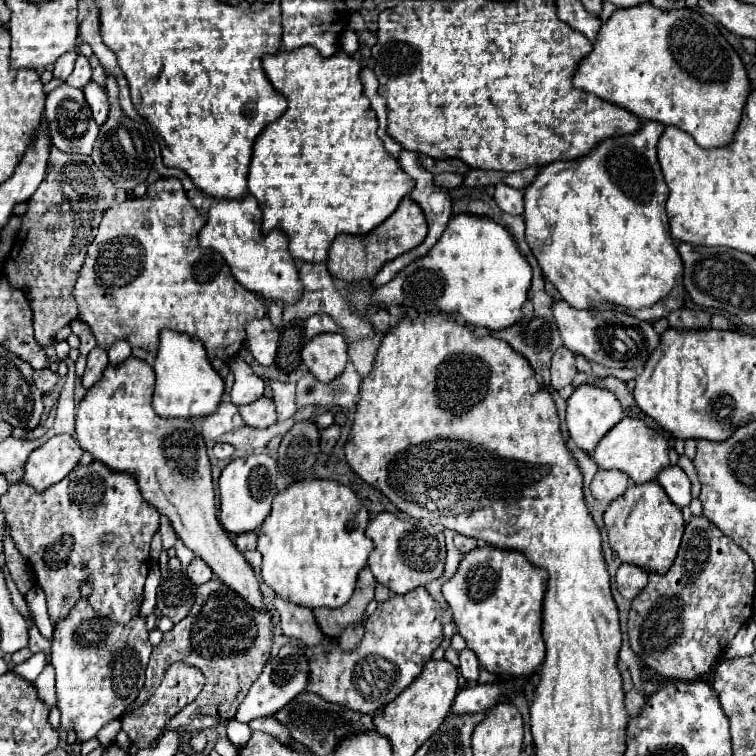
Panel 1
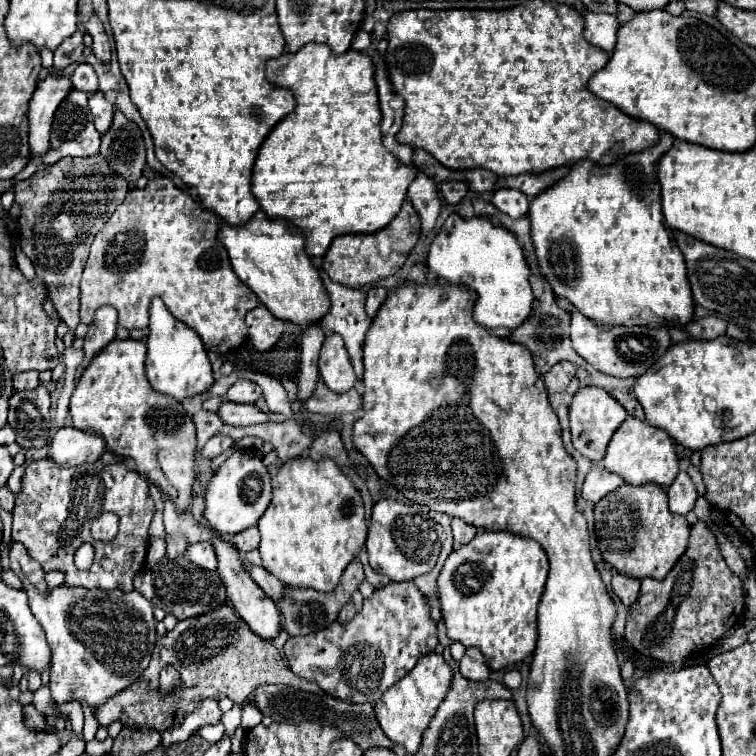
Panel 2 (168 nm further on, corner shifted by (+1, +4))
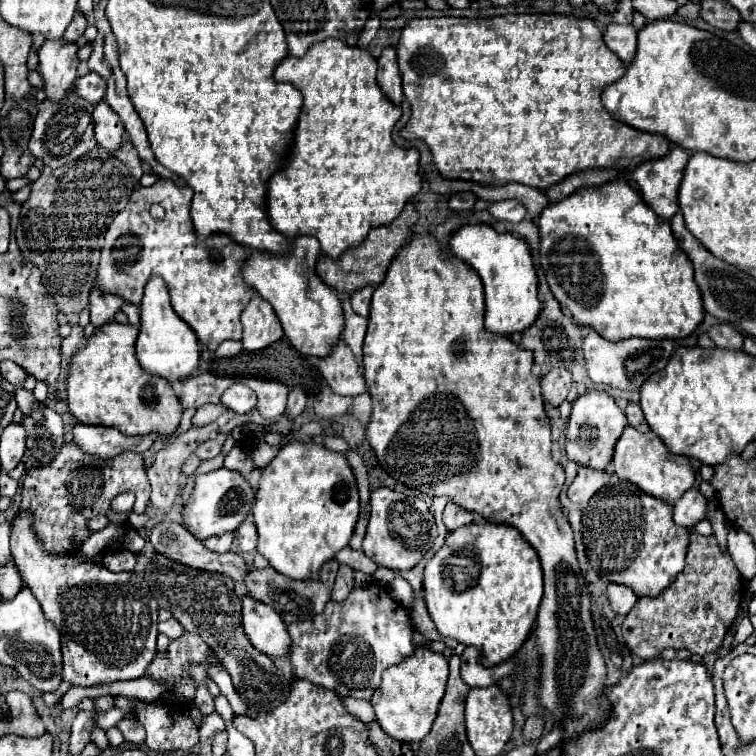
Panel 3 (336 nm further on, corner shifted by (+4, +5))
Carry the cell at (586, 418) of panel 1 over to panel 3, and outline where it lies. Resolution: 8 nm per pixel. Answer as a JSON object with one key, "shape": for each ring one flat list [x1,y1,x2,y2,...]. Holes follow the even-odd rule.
{"shape":[[586,391,572,405,572,415,566,429,566,455,570,461,604,471,612,461,612,449,628,425,624,411,606,391]]}

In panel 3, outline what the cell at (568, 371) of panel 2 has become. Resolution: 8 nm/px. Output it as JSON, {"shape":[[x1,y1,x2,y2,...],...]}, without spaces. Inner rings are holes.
{"shape":[[554,367,544,379,542,379,542,397,552,405,560,407,560,403,566,399,568,391,572,387,572,377,566,369]]}

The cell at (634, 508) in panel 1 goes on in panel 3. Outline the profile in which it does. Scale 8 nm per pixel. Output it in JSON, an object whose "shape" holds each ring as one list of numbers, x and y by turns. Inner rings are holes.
{"shape":[[628,481,602,487,582,511,582,537,588,561,606,583,630,587,638,597,660,595,684,569,688,551,688,529,672,521,672,507],[610,541,610,553,590,543]]}

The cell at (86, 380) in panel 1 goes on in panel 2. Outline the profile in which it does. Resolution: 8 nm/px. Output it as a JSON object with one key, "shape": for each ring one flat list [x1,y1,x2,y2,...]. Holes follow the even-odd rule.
{"shape":[[101,306,95,312,95,320,89,326,89,332,85,336,85,358,87,362,93,360,111,340,115,340,115,328,117,328,117,314,111,306]]}

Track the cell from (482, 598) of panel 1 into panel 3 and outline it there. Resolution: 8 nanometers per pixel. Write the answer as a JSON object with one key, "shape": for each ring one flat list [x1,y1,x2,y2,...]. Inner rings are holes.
{"shape":[[474,521,454,529,448,533,440,551,424,567,424,601,442,637,452,637,458,643,476,647,484,667,500,665,520,649,534,627,538,605,542,601,542,569,538,555,520,533,508,525]]}

